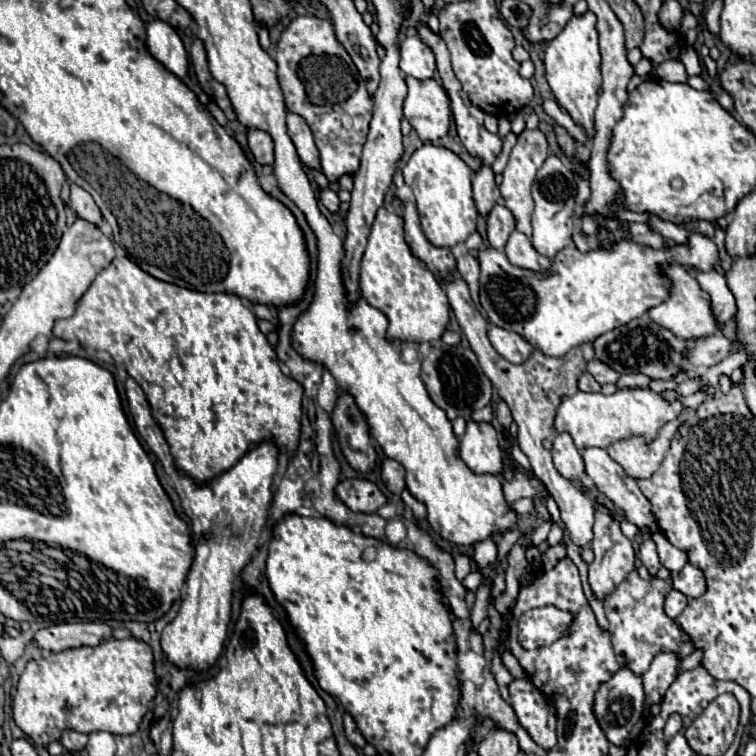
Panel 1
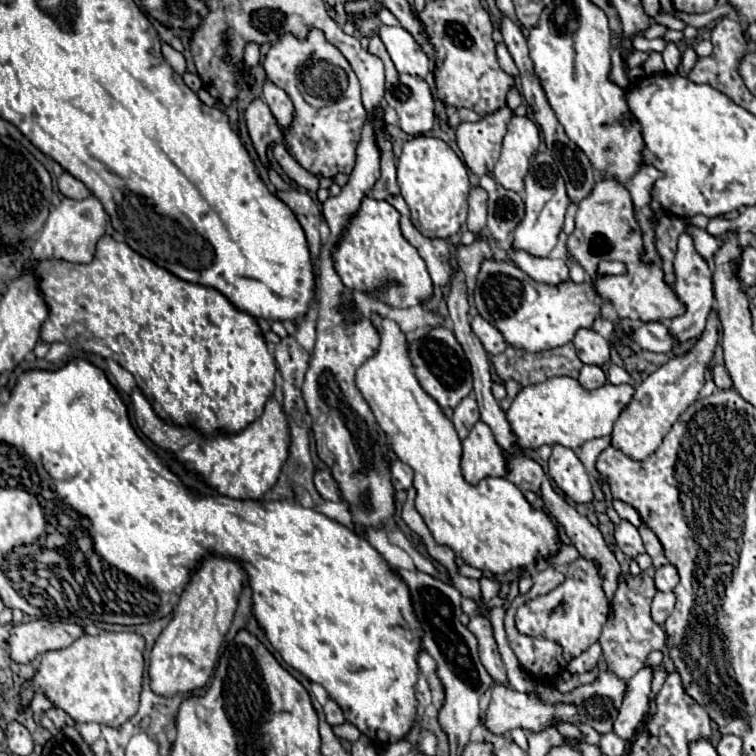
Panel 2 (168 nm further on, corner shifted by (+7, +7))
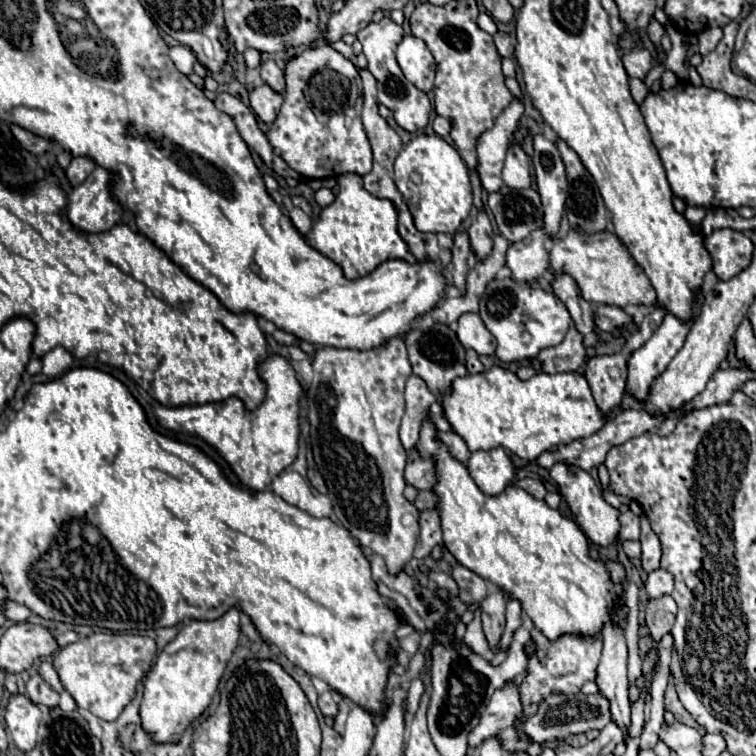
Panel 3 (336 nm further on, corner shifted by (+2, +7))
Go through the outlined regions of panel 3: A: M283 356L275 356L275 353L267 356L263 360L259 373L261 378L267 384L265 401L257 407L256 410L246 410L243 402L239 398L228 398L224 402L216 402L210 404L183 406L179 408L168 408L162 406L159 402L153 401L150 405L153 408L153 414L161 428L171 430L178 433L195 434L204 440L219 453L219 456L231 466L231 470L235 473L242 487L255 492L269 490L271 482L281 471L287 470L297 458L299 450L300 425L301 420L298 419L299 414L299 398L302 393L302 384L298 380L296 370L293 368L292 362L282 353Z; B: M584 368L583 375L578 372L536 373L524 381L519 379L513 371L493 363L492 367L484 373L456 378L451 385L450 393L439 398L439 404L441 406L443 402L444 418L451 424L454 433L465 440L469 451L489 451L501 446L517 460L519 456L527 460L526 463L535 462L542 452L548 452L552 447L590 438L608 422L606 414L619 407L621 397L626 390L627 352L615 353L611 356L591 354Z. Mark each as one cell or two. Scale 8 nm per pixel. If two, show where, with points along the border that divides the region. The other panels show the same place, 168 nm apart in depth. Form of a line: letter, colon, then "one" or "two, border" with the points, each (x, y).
A: one
B: two, border (583, 374), (593, 400), (606, 413)

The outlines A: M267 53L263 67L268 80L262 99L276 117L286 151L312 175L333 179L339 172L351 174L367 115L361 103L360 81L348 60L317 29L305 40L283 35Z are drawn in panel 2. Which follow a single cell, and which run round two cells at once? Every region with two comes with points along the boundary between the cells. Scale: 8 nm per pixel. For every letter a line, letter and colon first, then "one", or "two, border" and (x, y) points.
A: two, border (268, 79), (273, 81), (289, 97), (293, 105), (291, 121), (285, 127), (280, 127)

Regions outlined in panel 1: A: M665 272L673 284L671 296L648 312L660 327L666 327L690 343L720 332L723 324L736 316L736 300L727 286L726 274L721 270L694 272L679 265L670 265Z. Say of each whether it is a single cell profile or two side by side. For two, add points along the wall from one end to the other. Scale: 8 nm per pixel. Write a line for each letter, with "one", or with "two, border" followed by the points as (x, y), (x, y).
A: two, border (694, 272), (696, 281), (710, 298), (710, 305), (714, 316), (722, 324)

